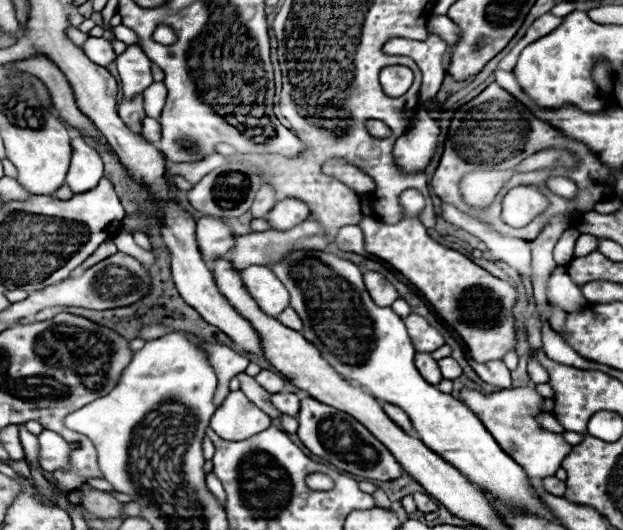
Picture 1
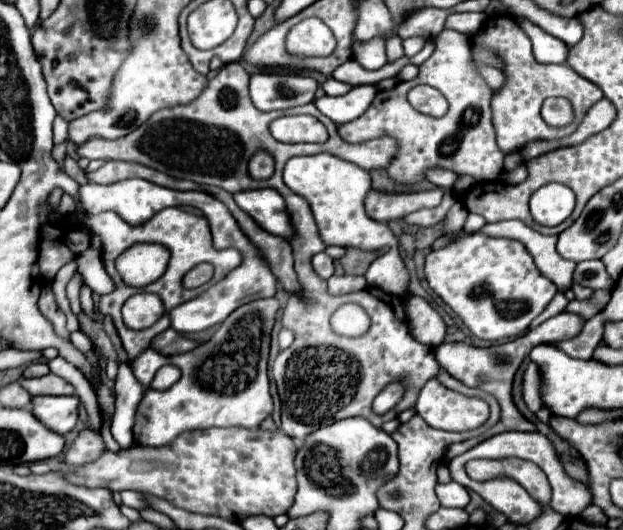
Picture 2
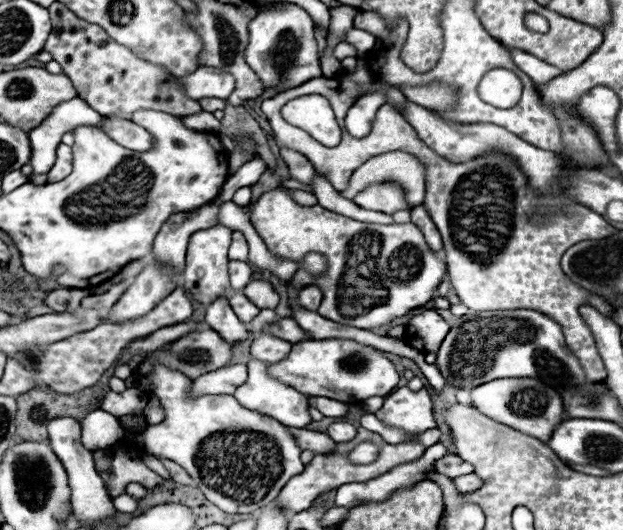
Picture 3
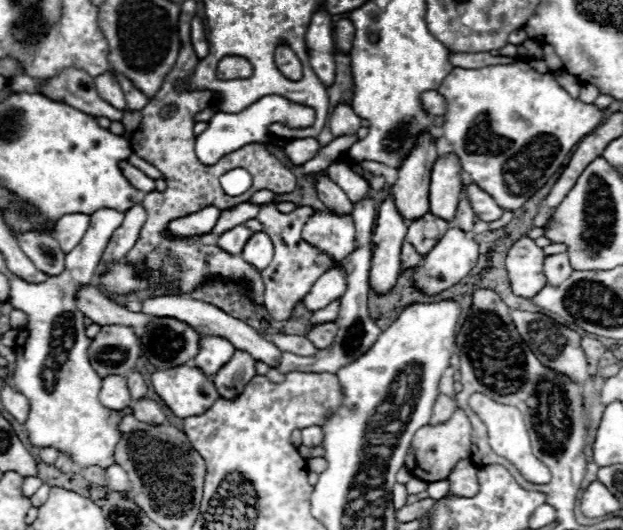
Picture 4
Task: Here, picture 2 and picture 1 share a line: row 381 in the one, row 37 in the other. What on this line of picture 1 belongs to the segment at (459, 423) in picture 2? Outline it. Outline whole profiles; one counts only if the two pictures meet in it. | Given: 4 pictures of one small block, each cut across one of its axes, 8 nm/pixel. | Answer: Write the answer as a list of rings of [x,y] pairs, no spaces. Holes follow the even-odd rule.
[[[429,32],[425,41],[404,42],[404,46],[406,48],[403,48],[401,38],[392,38],[384,44],[382,51],[387,55],[410,56],[420,66],[422,76],[424,76],[420,100],[424,102],[424,100],[436,96],[446,74],[440,60],[446,52],[446,42],[434,33]]]

